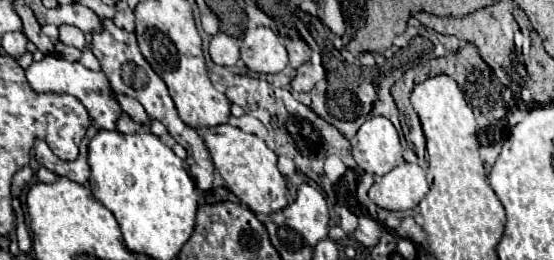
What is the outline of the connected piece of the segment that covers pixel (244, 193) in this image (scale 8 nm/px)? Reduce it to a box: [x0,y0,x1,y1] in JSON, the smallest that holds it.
[203,125,287,215]

